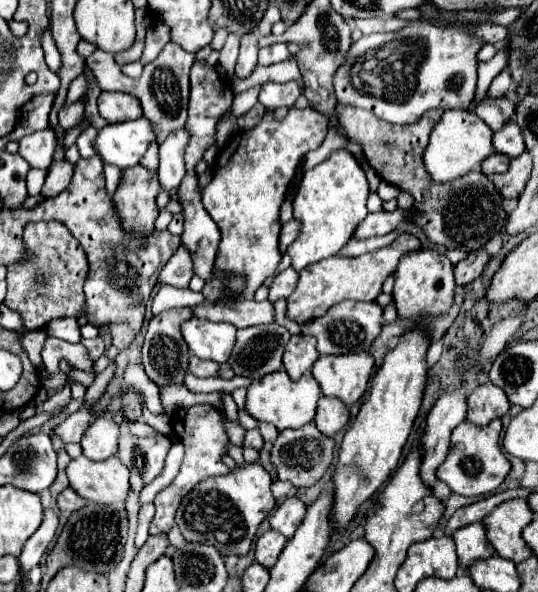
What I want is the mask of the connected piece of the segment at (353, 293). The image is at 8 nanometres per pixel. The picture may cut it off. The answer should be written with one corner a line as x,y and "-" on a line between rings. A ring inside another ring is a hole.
400,234
392,244
372,250
368,254
362,254
358,258
332,256
332,258
326,258
322,262
308,266
306,270
300,272
298,286
288,296
288,318
298,324
304,324
312,318
326,314
330,306
342,300
366,300
366,302
376,300
376,296
382,292
382,282
386,280
386,276
390,276
396,270
400,258
406,252
412,252
418,248
420,248
420,240
416,236

